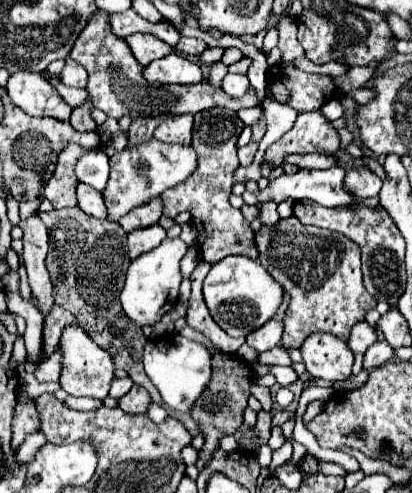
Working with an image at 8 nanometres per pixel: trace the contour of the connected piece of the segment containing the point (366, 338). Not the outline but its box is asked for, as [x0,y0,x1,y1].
[348,322,377,375]

